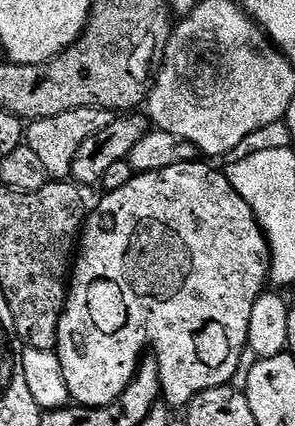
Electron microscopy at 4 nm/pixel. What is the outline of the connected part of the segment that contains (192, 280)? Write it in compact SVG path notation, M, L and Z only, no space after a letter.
M195 161L193 163L181 163L180 165L172 165L168 169L160 169L159 171L144 171L141 172L135 179L128 185L124 185L124 189L116 189L115 191L105 192L101 197L102 200L98 203L98 208L94 212L89 212L88 218L85 220L84 226L80 232L80 246L76 251L76 258L72 263L72 274L68 279L68 294L66 297L66 307L62 310L62 319L58 322L58 346L56 352L59 357L60 367L63 369L64 382L67 386L70 399L79 407L90 407L97 409L106 409L111 405L117 404L119 400L125 396L128 388L135 382L138 374L138 368L147 354L146 346L150 346L152 350L153 358L158 361L158 383L160 388L166 396L164 396L165 402L169 404L171 408L182 409L186 404L193 401L193 399L200 393L204 393L208 389L216 389L217 387L227 386L231 382L230 379L238 371L238 366L242 363L242 354L247 354L248 351L248 321L252 321L252 305L256 305L256 301L261 297L268 287L268 280L270 278L270 249L266 241L266 235L262 231L260 224L254 216L252 209L249 207L248 202L244 201L243 197L240 197L240 193L233 188L233 185L229 183L228 177L221 171L214 167L209 167L208 164L202 163L206 161Z

